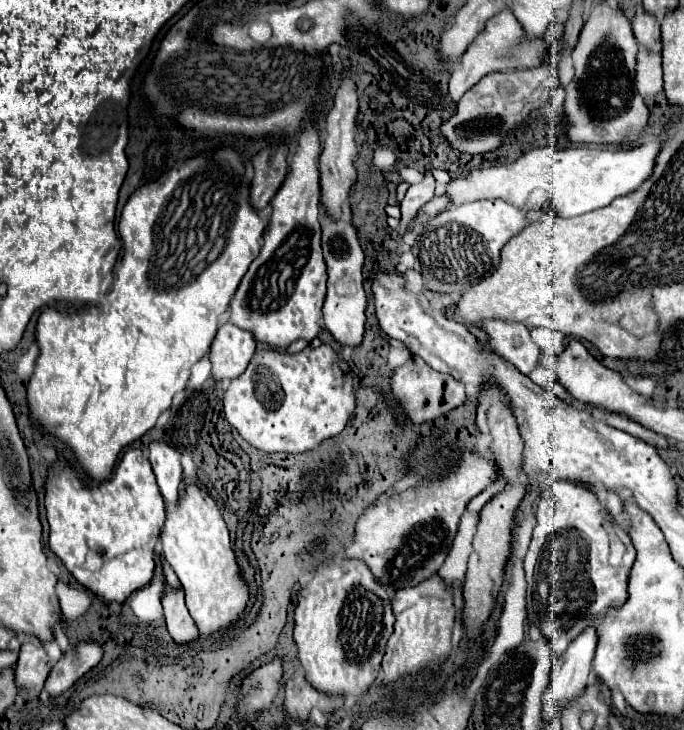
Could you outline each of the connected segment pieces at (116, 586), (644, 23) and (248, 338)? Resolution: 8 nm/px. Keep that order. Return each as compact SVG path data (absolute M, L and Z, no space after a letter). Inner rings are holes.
M163 441L151 443L149 451L151 463L141 457L139 449L127 449L113 475L103 483L83 485L77 471L69 469L63 461L53 465L47 477L45 513L51 527L49 547L69 573L105 603L123 605L133 591L153 579L155 543L165 521L163 499L167 503L179 501L183 481L181 453Z
M641 7L637 9L633 17L633 33L641 47L651 51L661 51L661 33L659 33L659 21L653 15L647 15Z
M223 323L209 349L211 377L215 381L239 377L239 373L243 373L253 353L255 353L253 335L231 323Z

